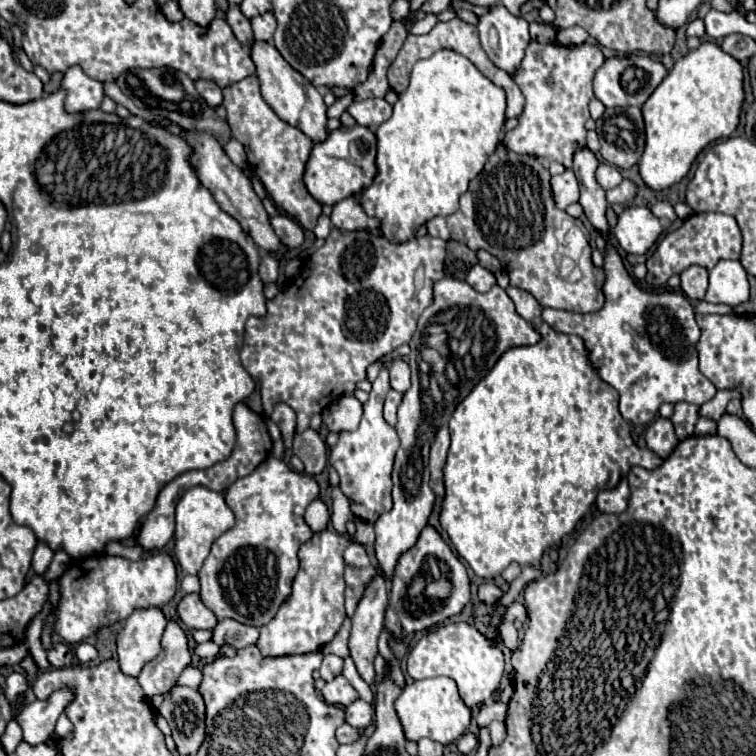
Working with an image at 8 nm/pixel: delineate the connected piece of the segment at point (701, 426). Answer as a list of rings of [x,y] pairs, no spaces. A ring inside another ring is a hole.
[[[700,417],[696,423],[696,433],[700,435],[714,435],[716,433],[716,421],[710,421],[706,417]]]

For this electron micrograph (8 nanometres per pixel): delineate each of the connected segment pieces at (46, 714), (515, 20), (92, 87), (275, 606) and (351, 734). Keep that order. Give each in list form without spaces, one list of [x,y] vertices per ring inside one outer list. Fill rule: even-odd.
[[[60,687],[48,699],[44,701],[36,699],[34,703],[24,705],[22,713],[18,715],[18,721],[24,729],[24,741],[28,741],[30,745],[44,743],[48,735],[54,733],[54,725],[58,717],[74,701],[74,697],[76,697],[74,689]]]
[[[498,3],[490,7],[486,15],[478,17],[476,29],[490,61],[512,75],[530,43],[528,21],[512,15],[502,3]]]
[[[74,65],[64,73],[62,87],[68,91],[66,111],[72,113],[98,109],[104,99],[104,83],[88,77],[80,65]]]
[[[268,457],[250,475],[236,479],[224,491],[224,499],[236,515],[236,525],[212,543],[210,555],[206,557],[204,567],[198,573],[202,585],[200,597],[218,621],[230,617],[244,625],[262,627],[276,617],[280,605],[292,593],[292,581],[298,573],[298,549],[314,535],[304,521],[304,511],[314,499],[318,499],[318,495],[320,487],[312,475],[292,471],[284,461],[276,457]]]
[[[344,723],[336,729],[336,739],[338,739],[338,743],[354,743],[358,739],[358,729]]]

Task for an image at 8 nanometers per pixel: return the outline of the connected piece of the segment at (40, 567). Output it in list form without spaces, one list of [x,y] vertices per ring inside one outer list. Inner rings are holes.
[[[38,541],[36,549],[34,549],[34,557],[32,557],[32,567],[34,567],[34,571],[36,571],[38,575],[44,575],[46,569],[48,569],[48,565],[50,565],[50,561],[52,561],[52,557],[54,557],[54,551],[48,547],[48,543]]]

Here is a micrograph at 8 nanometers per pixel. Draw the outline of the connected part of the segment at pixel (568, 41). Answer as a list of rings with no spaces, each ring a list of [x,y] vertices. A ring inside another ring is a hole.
[[[570,27],[570,29],[558,31],[556,39],[566,47],[574,47],[574,45],[582,45],[588,39],[588,31],[584,31],[582,27]]]

